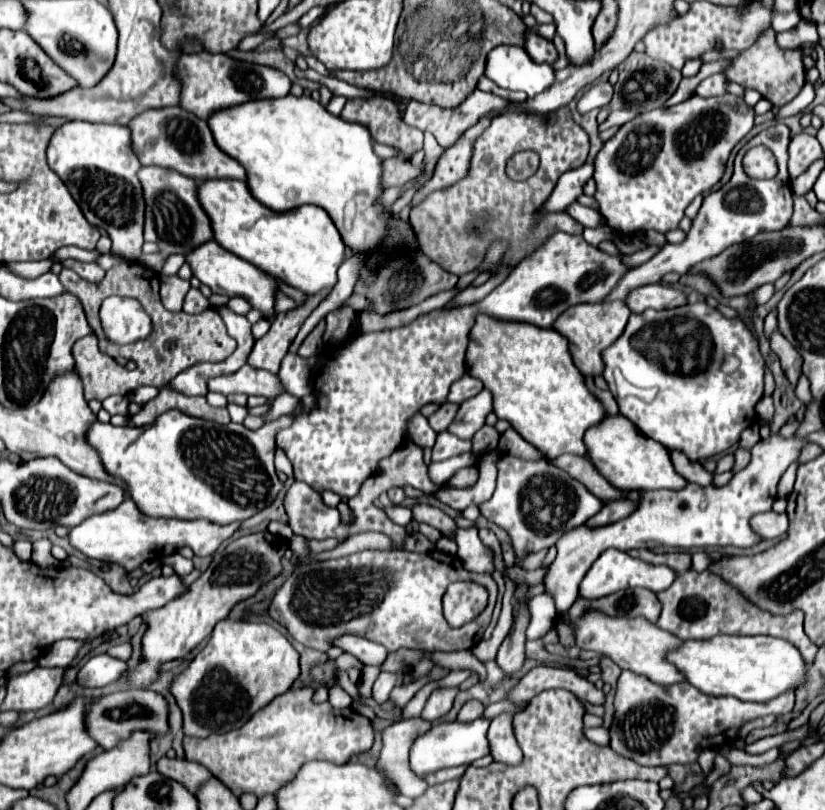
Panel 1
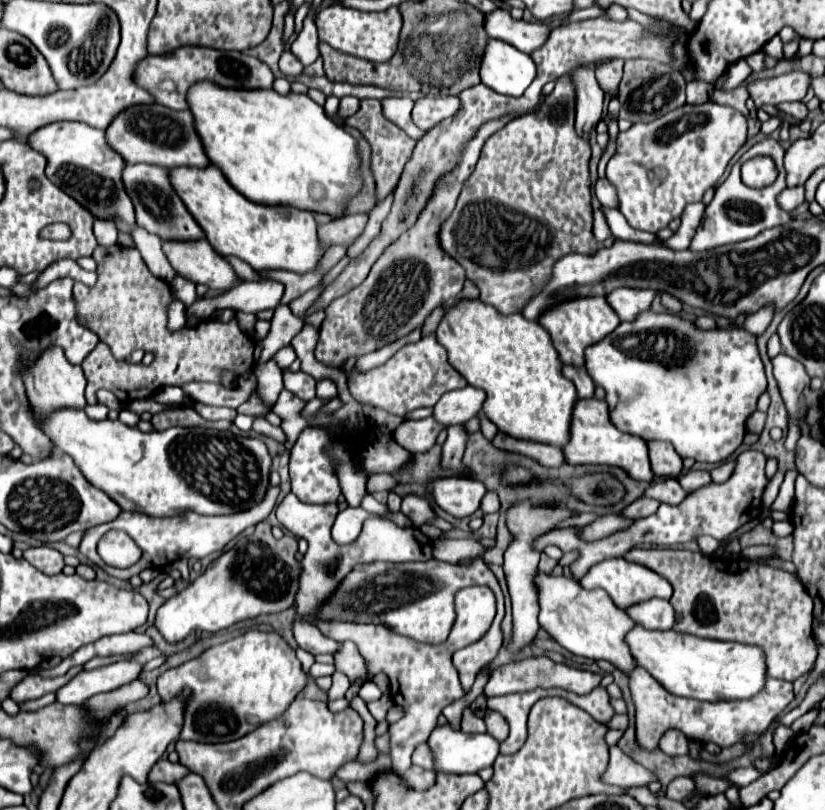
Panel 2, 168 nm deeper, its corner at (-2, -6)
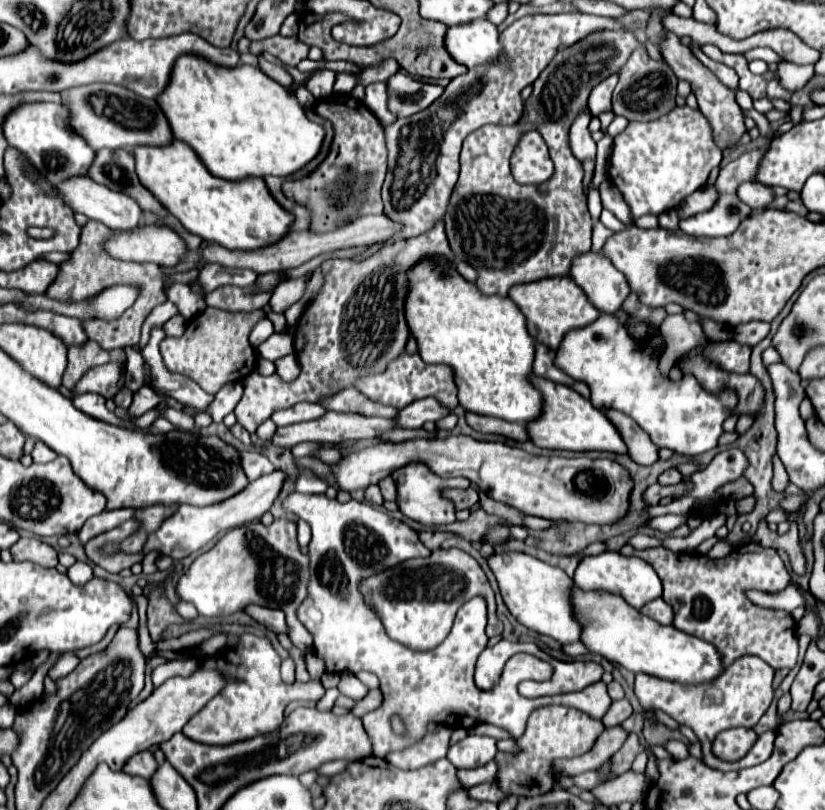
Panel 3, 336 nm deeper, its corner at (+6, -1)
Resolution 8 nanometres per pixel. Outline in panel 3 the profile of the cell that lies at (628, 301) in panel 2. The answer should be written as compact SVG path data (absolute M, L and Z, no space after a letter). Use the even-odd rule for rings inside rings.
M588 251L576 255L570 277L602 313L616 313L630 293L626 277L602 253Z

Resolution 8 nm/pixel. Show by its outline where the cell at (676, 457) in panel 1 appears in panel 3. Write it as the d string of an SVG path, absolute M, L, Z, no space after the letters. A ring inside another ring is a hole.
M602 407L602 413L610 419L610 423L616 427L620 437L626 443L628 455L638 463L638 465L652 465L658 461L658 447L650 443L650 437L634 423L628 415L622 415L616 409L606 409Z

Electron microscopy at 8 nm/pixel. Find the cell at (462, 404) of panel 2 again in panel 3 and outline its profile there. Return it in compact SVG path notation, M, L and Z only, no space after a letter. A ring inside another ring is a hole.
M428 397L428 399L420 399L414 401L410 405L406 405L404 409L398 411L398 415L394 417L394 421L398 423L400 429L420 429L426 421L438 421L442 417L446 417L450 411L446 407L442 407L436 399Z

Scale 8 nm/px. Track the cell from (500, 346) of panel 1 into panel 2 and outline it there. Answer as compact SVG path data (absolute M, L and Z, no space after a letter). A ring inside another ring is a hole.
M460 300L446 310L436 336L466 382L488 394L482 410L498 430L558 448L568 444L578 392L564 378L554 342L540 324L530 324L518 314L504 316L480 300Z

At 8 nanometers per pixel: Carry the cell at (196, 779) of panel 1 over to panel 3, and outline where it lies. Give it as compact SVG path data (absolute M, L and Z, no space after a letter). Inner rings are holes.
M142 751L138 755L132 755L122 767L124 773L138 775L138 777L144 777L144 779L150 779L156 769L158 769L158 765L156 765L156 761L154 761L150 751Z

